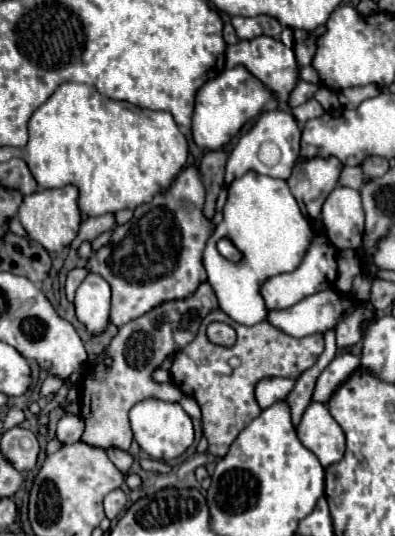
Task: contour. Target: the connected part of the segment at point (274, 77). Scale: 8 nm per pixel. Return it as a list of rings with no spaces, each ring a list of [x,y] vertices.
[[[264,35],[252,41],[238,41],[236,45],[230,45],[226,49],[226,67],[236,67],[236,65],[244,65],[254,77],[258,77],[274,93],[274,97],[280,99],[280,109],[290,109],[286,101],[298,81],[298,63],[292,49],[288,49],[278,39],[264,37]]]

